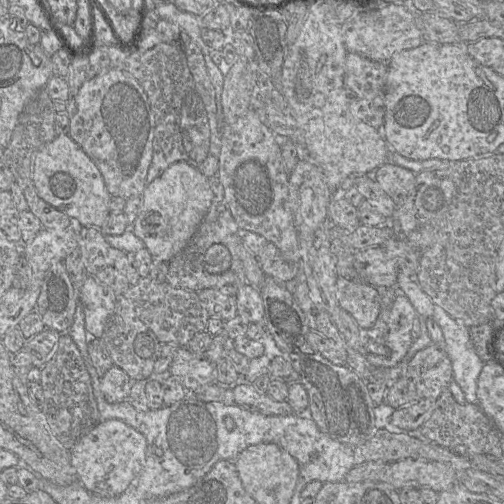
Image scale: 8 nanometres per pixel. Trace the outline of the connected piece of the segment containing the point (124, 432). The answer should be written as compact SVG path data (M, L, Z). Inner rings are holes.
M118 419L97 422L71 449L77 480L87 491L102 497L116 497L125 492L141 473L146 454L145 436Z

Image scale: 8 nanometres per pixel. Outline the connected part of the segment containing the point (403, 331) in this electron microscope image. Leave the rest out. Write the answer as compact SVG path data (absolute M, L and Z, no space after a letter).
M398 291L387 321L388 334L386 335L385 345L390 348L391 354L388 357L367 354L366 359L371 367L394 367L404 359L414 342L411 329L417 315L407 297Z

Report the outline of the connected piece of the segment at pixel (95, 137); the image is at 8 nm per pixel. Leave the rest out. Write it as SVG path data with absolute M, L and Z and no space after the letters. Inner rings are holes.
M111 69L85 82L67 101L68 135L100 170L112 196L129 199L141 196L153 157L155 117L148 97L128 72Z

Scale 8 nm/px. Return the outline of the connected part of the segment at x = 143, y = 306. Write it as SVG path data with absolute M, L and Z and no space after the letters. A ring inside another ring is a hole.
M148 276L141 277L123 296L134 306L140 320L153 331L162 344L186 347L197 333L206 331L210 317L197 292L172 287L168 282L156 282Z

